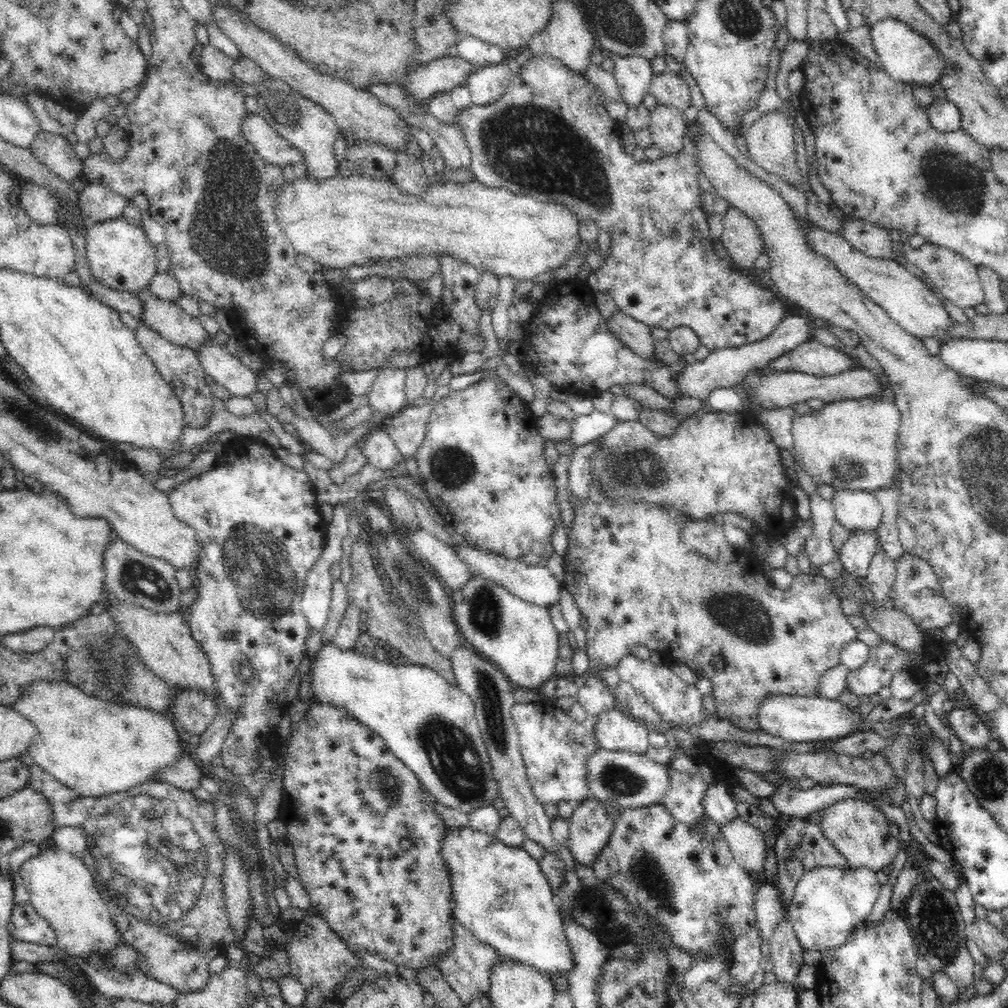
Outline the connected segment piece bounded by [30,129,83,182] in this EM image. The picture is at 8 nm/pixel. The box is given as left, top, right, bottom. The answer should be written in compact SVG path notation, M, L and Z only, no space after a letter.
M41 129L30 149L62 181L73 182L83 175L83 161L74 153L70 144L64 137Z

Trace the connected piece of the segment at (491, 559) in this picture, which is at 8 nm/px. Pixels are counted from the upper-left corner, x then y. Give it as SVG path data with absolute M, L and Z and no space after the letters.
M460 546L459 550L455 550L455 554L459 557L459 560L466 562L468 565L468 570L472 574L473 578L486 578L487 580L493 580L496 584L501 584L503 588L507 588L507 590L518 596L520 599L524 599L526 602L534 603L536 606L552 606L559 604L558 600L560 600L560 591L564 588L564 583L560 582L552 572L550 572L550 568L548 566L542 565L526 565L524 562L519 562L517 559L506 559L502 557L502 555L496 555L496 553L492 553L492 551L482 551L480 547L476 546L475 549L472 547L466 548Z

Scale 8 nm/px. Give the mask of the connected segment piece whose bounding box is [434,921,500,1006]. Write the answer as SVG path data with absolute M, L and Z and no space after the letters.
M458 921L452 922L452 931L454 931L454 946L448 952L448 956L438 958L434 962L434 966L442 971L446 981L450 983L453 990L460 995L460 1000L467 1006L470 1002L480 998L480 996L487 996L490 988L490 978L492 973L492 966L496 966L500 962L500 955L496 949L482 944L477 938L462 926Z

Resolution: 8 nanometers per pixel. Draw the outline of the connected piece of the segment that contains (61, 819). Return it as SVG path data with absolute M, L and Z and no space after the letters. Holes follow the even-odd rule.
M36 764L30 766L30 770L31 778L26 788L43 792L48 802L52 802L56 828L81 827L85 830L88 848L82 856L84 866L91 871L96 890L104 899L122 941L144 955L142 972L158 982L172 985L181 994L202 991L212 976L208 965L216 956L224 956L226 948L234 942L222 883L225 843L216 831L212 802L200 798L200 794L192 794L192 790L179 790L172 783L156 780L98 798L86 797L63 786ZM168 862L176 862L180 870L172 870Z

